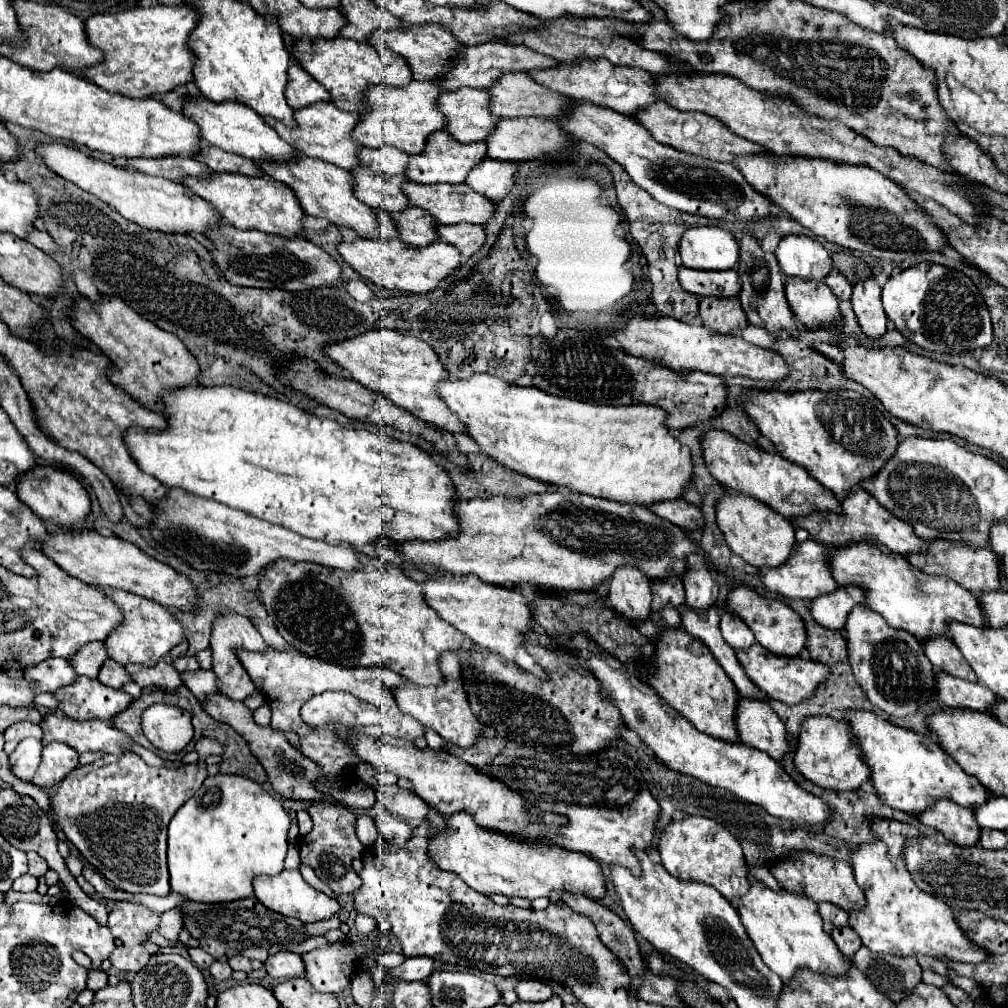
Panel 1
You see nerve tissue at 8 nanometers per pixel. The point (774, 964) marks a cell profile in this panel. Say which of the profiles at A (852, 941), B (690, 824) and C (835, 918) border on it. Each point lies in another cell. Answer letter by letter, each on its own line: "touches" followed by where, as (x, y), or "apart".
A: touches (836, 945)
B: touches (744, 893)
C: touches (821, 919)

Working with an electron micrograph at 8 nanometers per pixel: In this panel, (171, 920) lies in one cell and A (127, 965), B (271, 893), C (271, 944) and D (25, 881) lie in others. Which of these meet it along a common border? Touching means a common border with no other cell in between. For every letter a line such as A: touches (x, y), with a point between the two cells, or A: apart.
A: touches (159, 922)
B: apart
C: touches (183, 918)
D: apart

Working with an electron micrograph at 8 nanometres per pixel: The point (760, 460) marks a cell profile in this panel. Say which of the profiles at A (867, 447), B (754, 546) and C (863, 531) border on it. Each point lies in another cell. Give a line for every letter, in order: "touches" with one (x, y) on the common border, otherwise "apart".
A: touches (809, 475)
B: touches (764, 503)
C: touches (819, 511)

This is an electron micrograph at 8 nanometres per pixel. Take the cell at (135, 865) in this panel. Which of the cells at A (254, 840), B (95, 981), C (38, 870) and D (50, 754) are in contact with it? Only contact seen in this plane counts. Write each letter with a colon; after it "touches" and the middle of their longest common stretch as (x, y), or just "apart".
A: touches (167, 830)
B: apart
C: apart
D: touches (68, 775)

